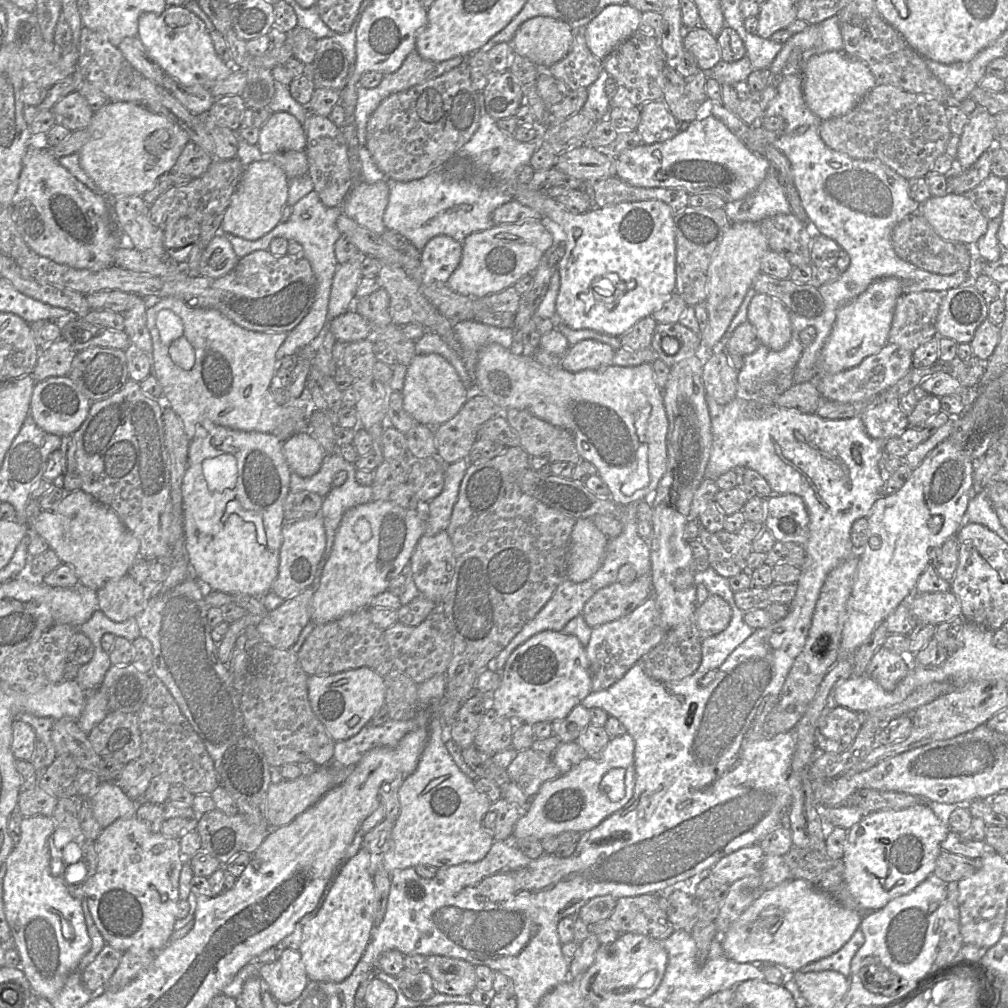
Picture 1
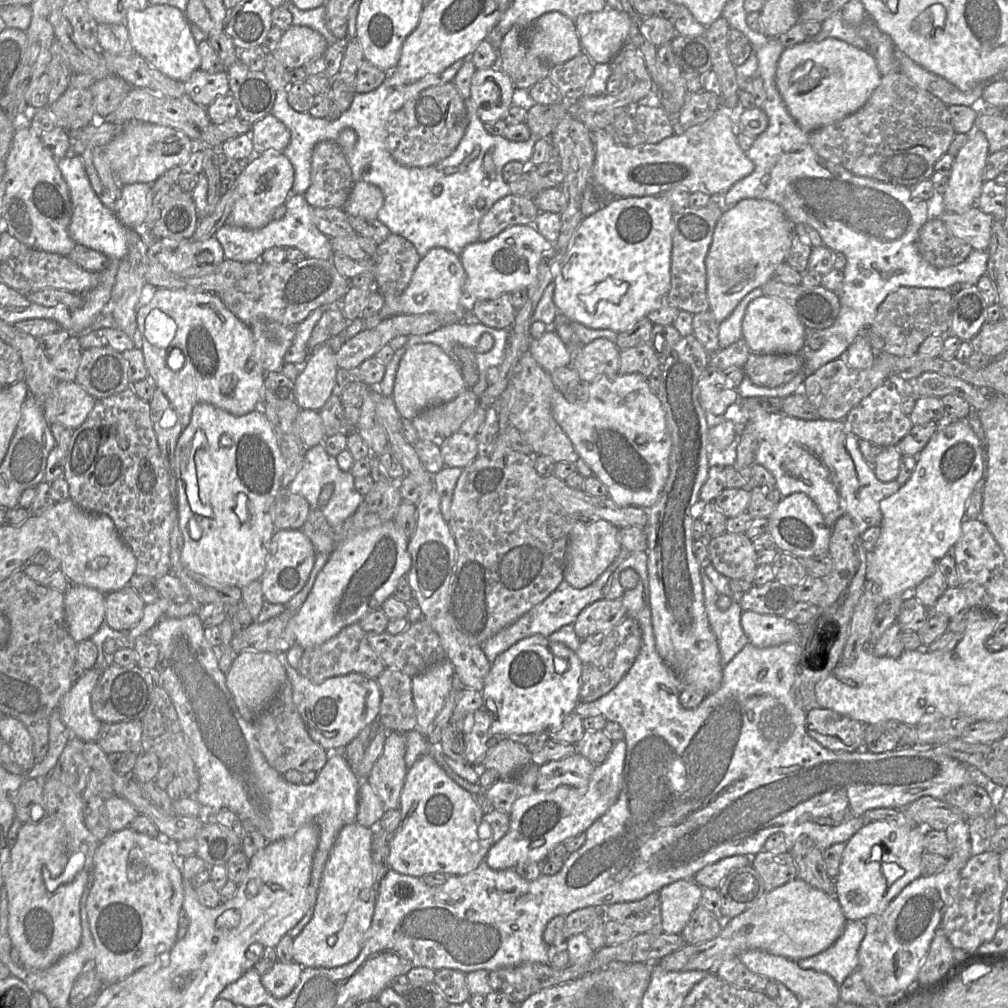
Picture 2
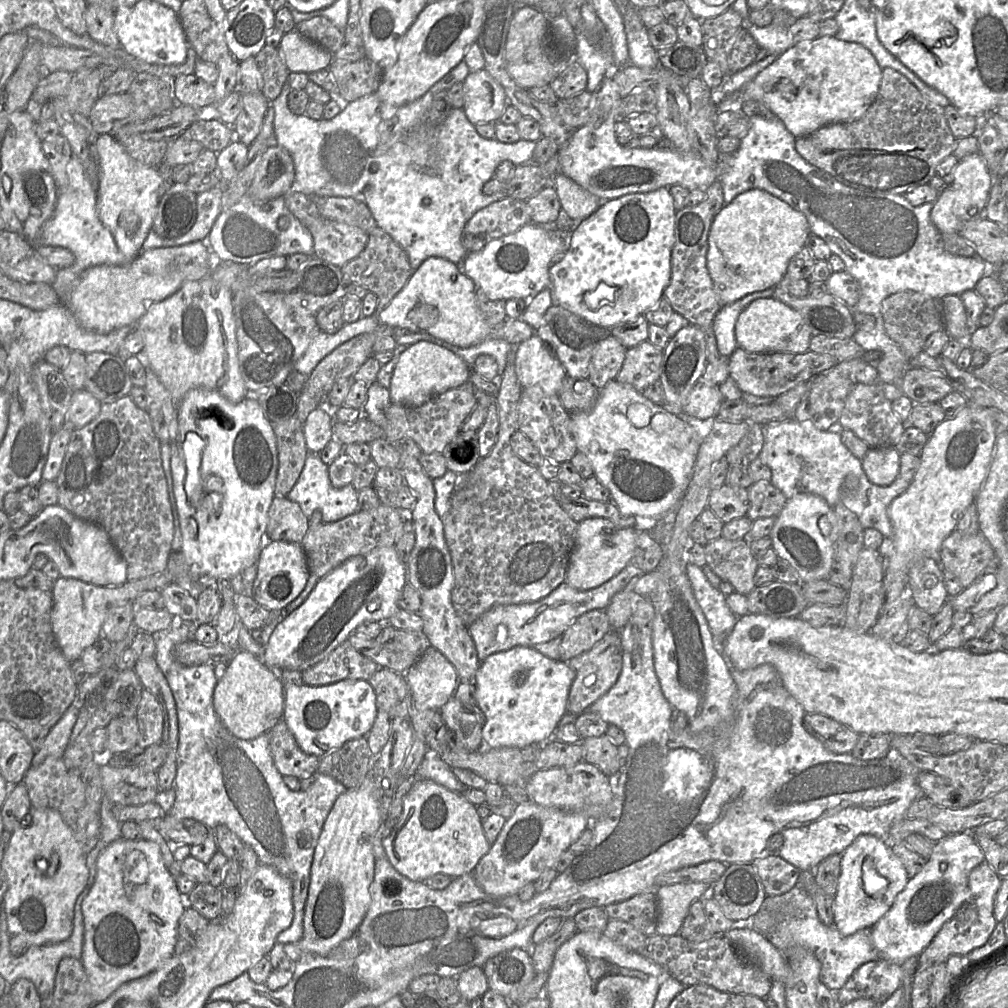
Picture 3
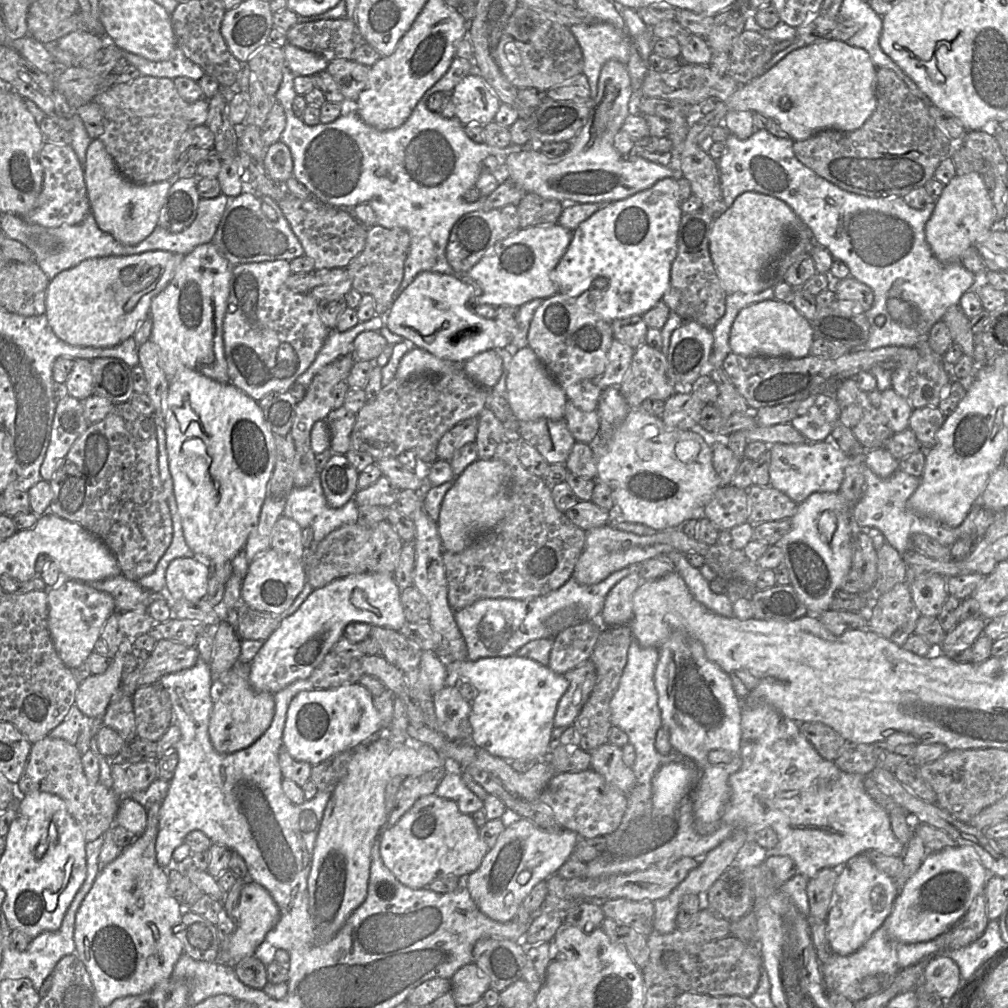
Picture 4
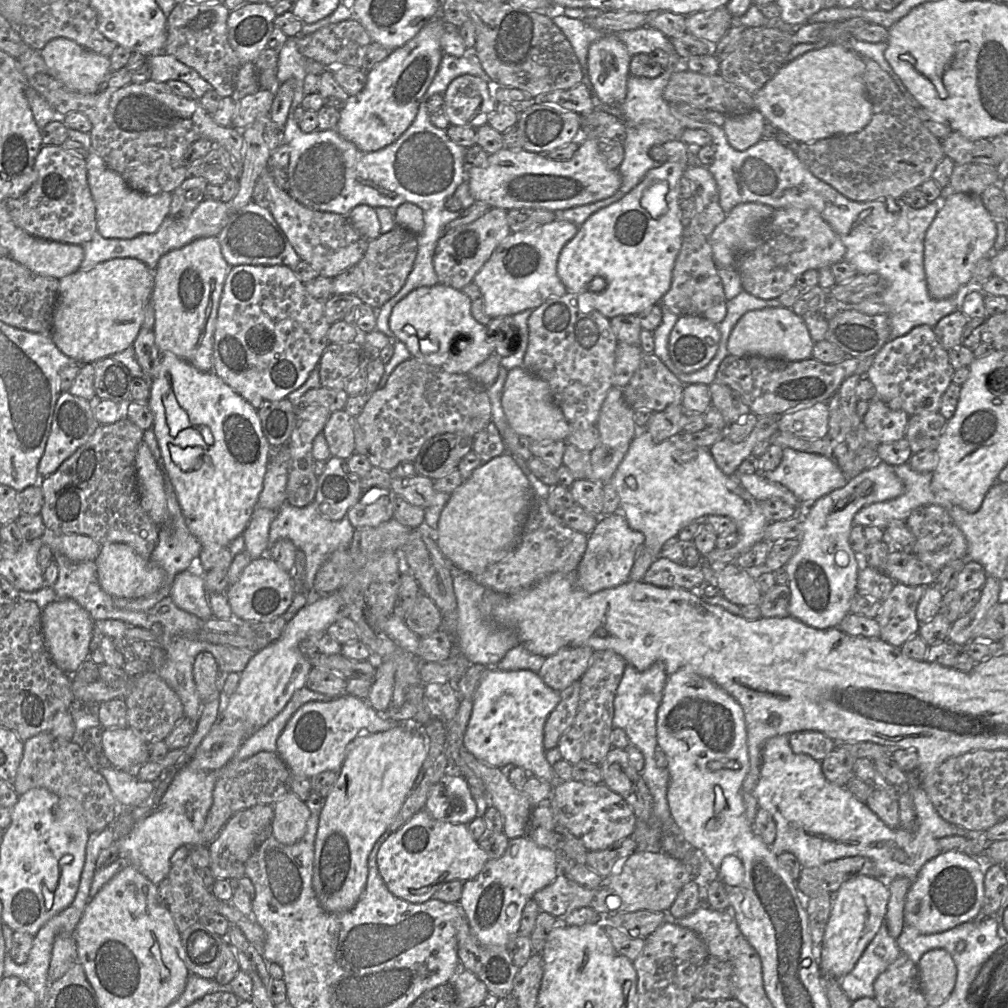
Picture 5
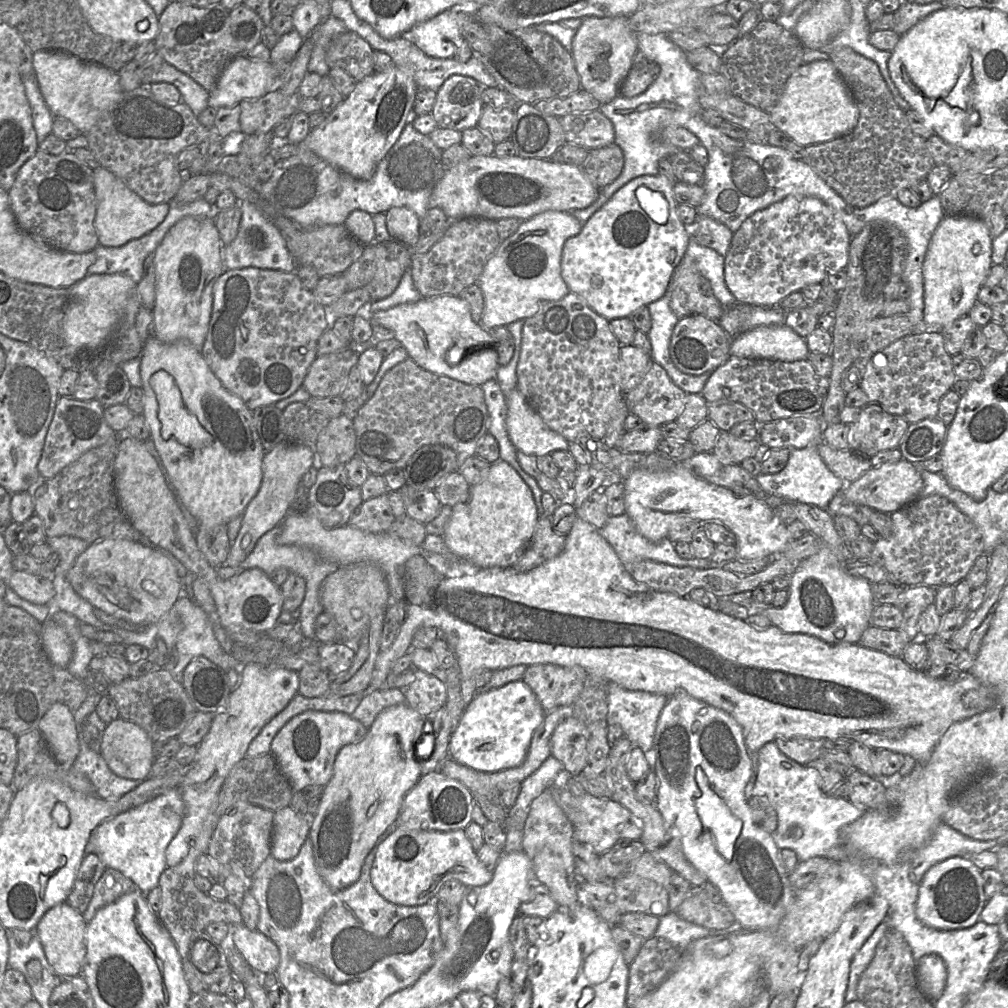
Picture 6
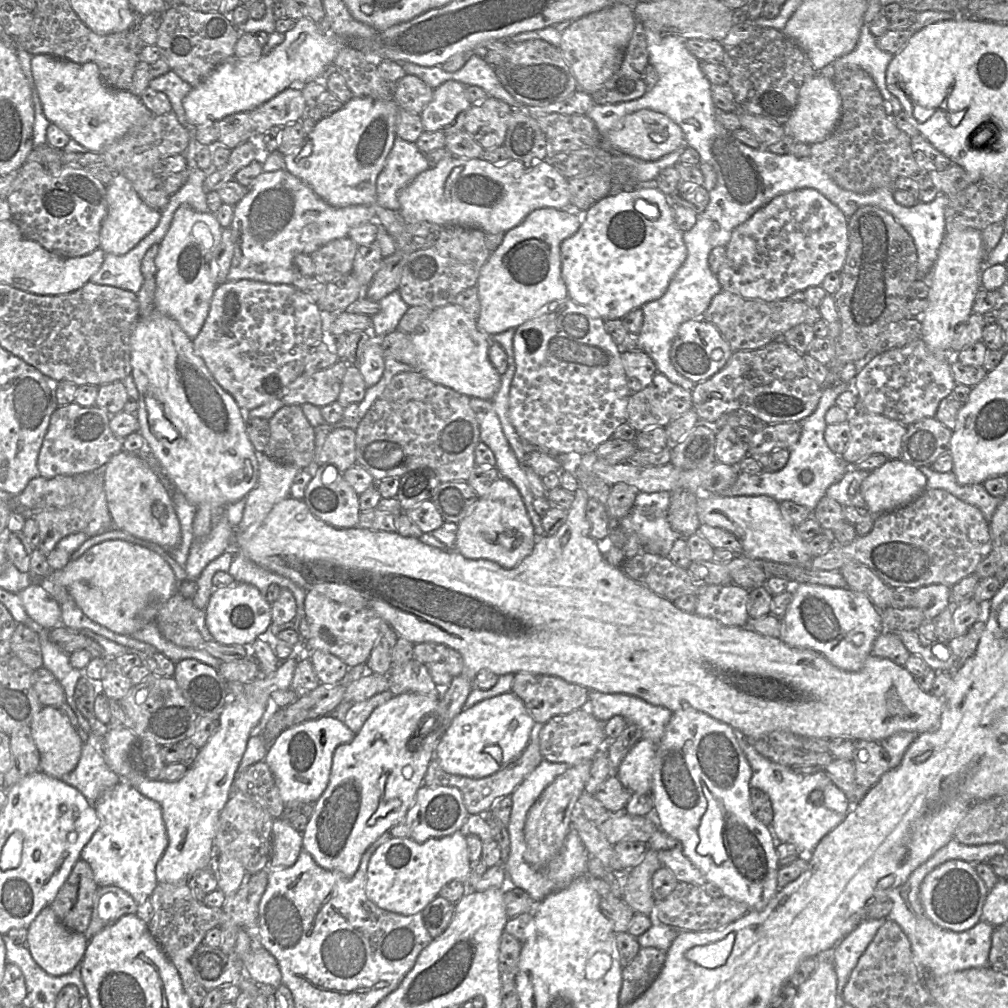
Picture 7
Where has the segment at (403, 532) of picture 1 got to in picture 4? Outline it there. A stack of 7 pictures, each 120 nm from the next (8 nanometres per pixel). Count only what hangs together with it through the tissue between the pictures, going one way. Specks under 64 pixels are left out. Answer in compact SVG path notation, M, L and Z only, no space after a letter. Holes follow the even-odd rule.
M363 573L336 579L322 588L313 590L306 601L291 616L282 620L249 665L249 681L257 691L275 694L296 680L309 679L325 656L343 636L345 627L352 622L400 631L406 623L401 605L401 591L393 574Z

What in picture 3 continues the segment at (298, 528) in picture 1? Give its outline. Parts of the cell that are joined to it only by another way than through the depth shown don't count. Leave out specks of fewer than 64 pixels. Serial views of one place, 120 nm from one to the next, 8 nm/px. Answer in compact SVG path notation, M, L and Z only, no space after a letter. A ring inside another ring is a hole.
M267 537L262 542L258 559L258 571L253 585L252 598L272 612L282 612L305 588L310 576L308 561L301 544L287 541L272 541Z

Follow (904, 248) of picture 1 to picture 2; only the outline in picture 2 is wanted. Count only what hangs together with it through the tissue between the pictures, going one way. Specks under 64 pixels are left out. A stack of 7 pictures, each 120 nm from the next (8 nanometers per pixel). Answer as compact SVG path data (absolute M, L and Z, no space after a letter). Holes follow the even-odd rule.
M940 216L931 217L919 231L918 251L937 268L958 265L973 250L970 244L950 232Z

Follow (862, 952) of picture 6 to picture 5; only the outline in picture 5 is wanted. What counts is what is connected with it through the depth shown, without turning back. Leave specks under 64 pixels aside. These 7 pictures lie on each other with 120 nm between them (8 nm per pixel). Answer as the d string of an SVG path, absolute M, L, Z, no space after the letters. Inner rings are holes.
M883 922L854 968L839 980L842 990L850 1001L874 998L876 978L897 959L900 953L897 941L889 934L887 925Z

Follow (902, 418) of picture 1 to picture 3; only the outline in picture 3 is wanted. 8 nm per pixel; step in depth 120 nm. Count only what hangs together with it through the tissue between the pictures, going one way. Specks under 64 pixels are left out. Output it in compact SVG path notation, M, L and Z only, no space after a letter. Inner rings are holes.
M879 381L870 385L854 383L839 418L839 424L843 430L852 431L866 442L870 449L895 447L906 429L906 424L892 408L892 401L885 397L882 383Z

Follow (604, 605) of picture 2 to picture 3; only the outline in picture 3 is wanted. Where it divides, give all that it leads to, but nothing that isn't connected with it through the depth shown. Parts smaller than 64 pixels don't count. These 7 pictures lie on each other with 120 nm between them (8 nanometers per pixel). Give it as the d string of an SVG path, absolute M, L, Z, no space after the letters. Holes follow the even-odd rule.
M591 610L581 615L562 635L560 660L568 662L589 651L610 630L612 629L605 610Z

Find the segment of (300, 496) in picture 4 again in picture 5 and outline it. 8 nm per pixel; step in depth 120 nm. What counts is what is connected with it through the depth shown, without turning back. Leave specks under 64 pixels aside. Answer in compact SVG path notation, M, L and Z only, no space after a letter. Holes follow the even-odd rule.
M315 501L305 507L295 507L289 504L284 504L273 520L269 531L269 547L275 544L278 540L289 539L295 547L305 553L305 586L308 589L306 592L307 604L312 604L322 596L314 589L314 580L316 574L329 556L336 550L348 549L353 538L355 528L352 526L348 517L345 516L341 520L332 521L325 518L319 511Z

